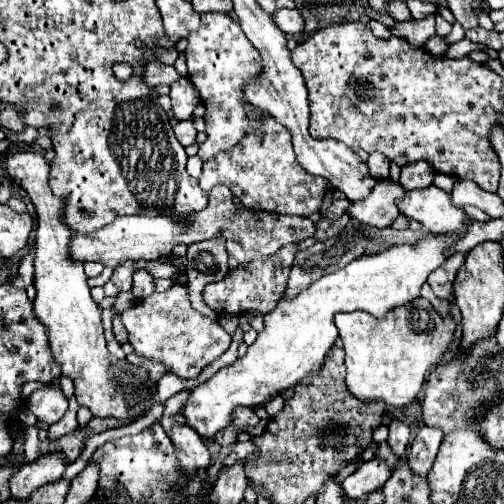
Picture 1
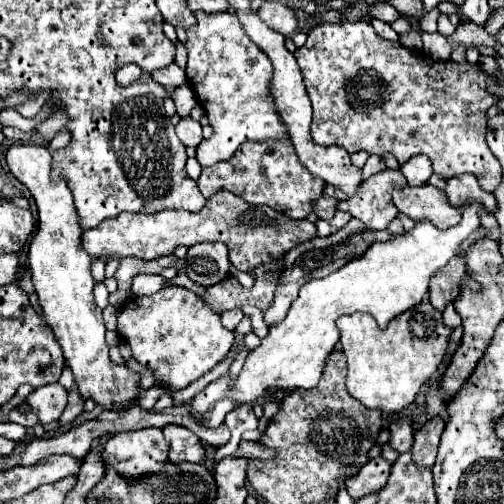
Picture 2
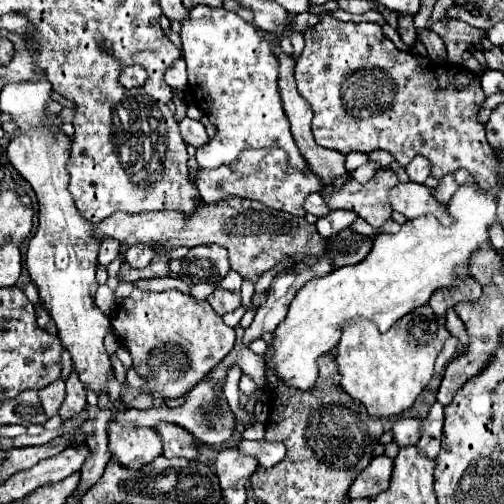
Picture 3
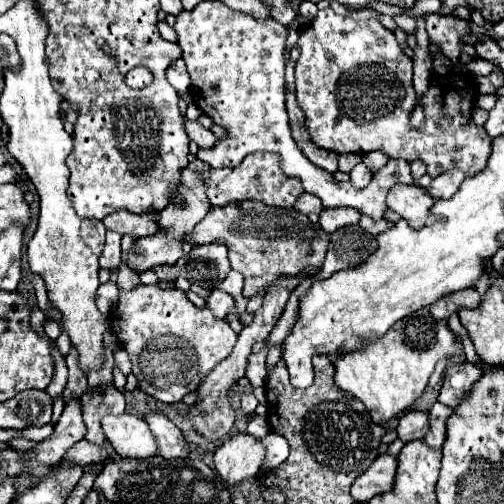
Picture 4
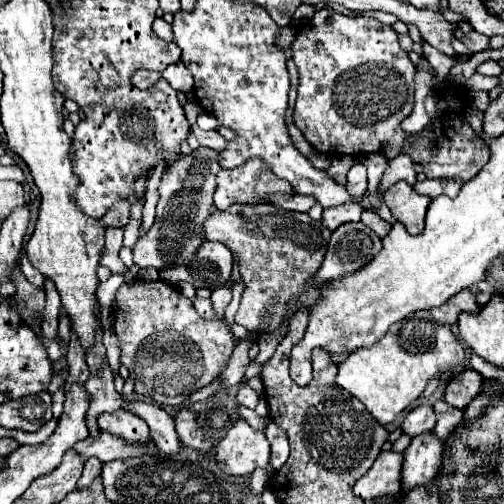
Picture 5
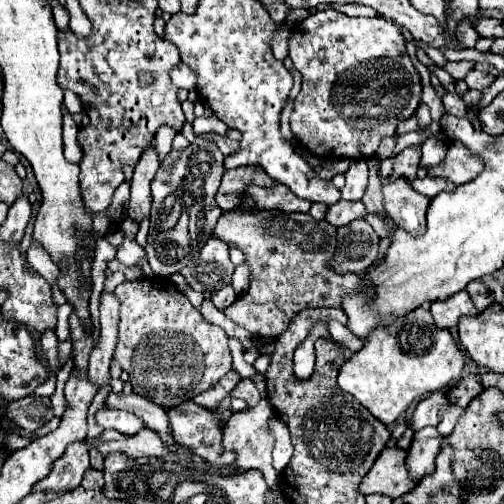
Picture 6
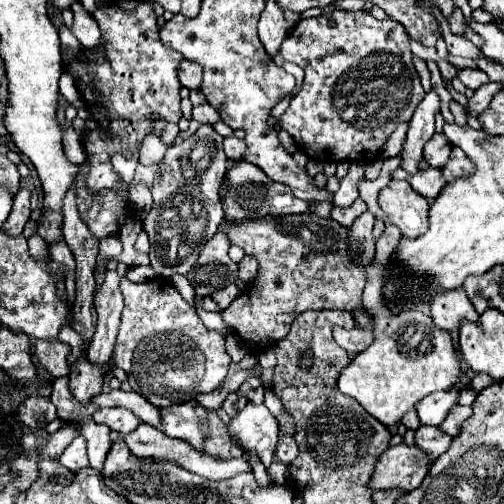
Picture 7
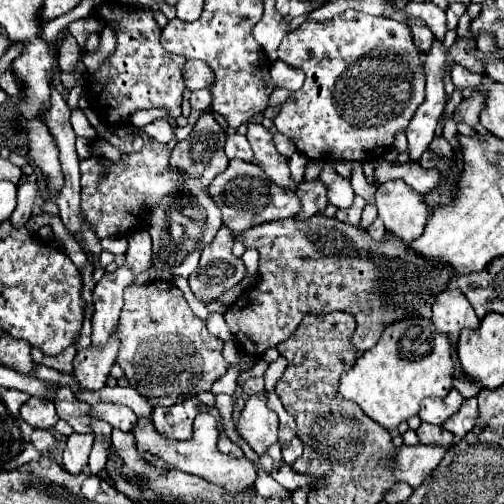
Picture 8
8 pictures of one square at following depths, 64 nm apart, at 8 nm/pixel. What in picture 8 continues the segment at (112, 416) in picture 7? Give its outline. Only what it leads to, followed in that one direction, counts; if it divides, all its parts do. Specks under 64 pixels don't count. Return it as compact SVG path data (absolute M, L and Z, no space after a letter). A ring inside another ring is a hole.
M102 402L102 404L92 406L90 416L96 418L96 420L104 420L112 428L118 428L122 432L130 432L136 426L136 420L138 420L138 416L128 406L110 404L110 402Z

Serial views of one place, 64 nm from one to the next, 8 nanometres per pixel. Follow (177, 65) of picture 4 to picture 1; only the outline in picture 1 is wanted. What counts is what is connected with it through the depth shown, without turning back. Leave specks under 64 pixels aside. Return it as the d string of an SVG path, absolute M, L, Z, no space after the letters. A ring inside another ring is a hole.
M158 60L148 62L144 68L144 84L148 86L158 86L158 84L172 84L180 78L174 66L166 66Z

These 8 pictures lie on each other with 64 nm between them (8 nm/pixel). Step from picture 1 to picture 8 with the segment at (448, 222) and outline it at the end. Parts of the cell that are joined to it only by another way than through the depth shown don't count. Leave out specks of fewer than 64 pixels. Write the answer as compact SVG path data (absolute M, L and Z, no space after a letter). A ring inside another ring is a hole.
M404 180L384 182L376 192L376 208L386 230L394 232L406 244L422 236L430 216L424 198L412 192Z

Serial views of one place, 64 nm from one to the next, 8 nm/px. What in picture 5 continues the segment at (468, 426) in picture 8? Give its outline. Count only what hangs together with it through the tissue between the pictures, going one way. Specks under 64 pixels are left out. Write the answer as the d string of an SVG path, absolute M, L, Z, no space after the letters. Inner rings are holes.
M438 400L434 404L434 408L436 408L436 426L434 426L432 434L436 434L436 438L444 442L452 434L454 426L460 422L462 410L458 410L454 406L448 406L444 400Z

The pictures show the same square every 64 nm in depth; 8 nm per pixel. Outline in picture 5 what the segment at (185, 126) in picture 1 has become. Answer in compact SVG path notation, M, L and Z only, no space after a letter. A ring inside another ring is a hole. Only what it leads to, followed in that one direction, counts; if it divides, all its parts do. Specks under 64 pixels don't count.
M196 124L190 126L192 134L196 136L196 140L200 142L200 146L206 146L206 148L212 148L212 150L222 150L226 146L226 140L216 132L216 130L200 130Z

